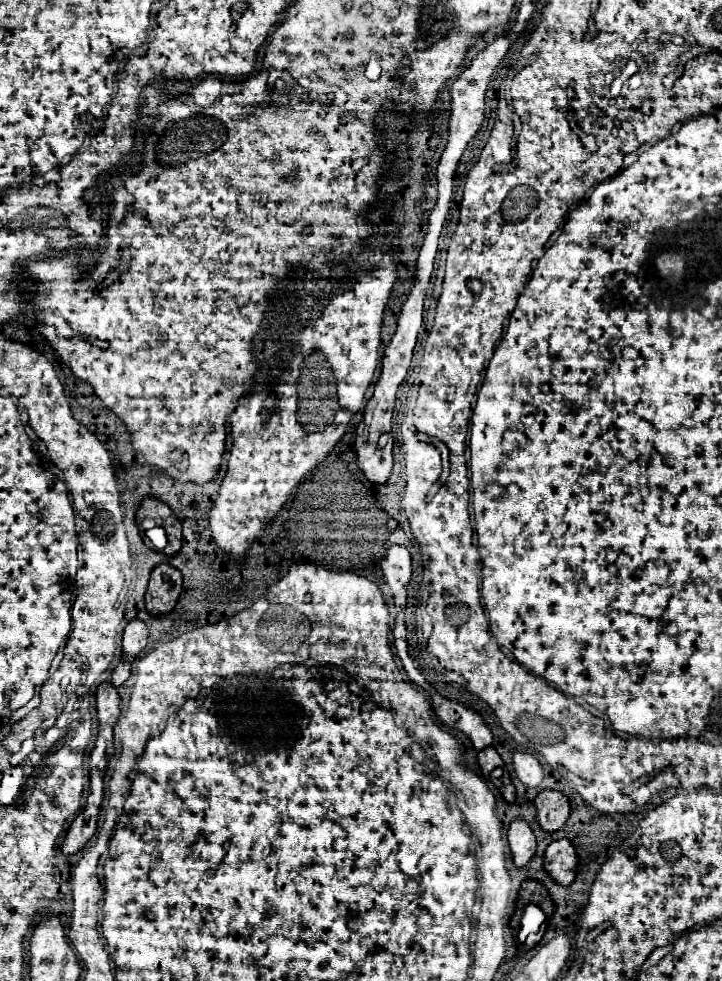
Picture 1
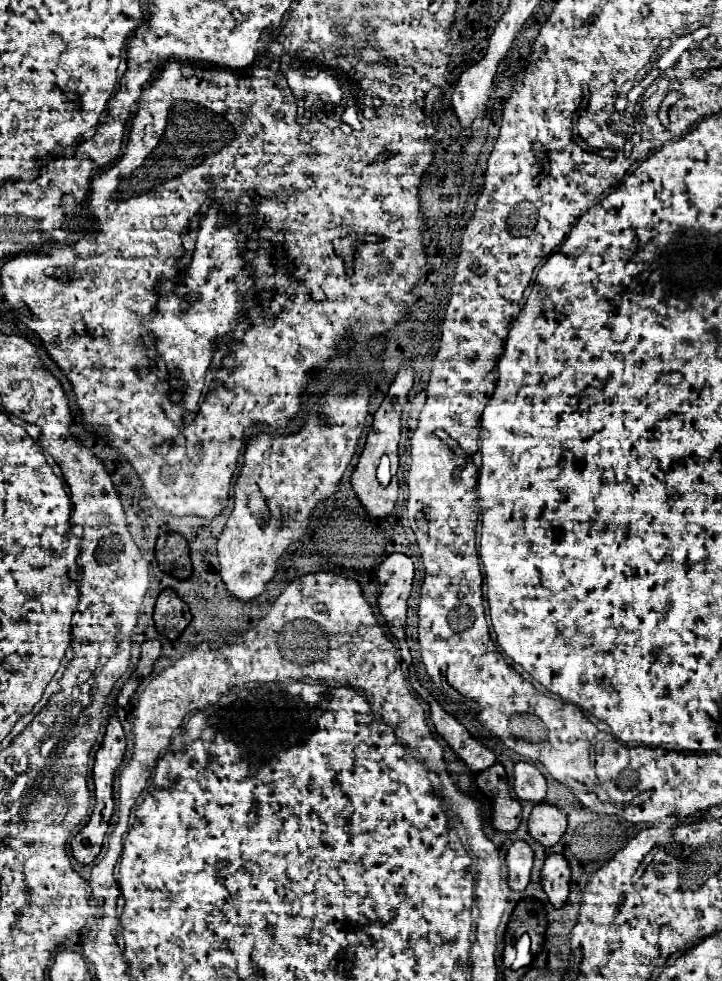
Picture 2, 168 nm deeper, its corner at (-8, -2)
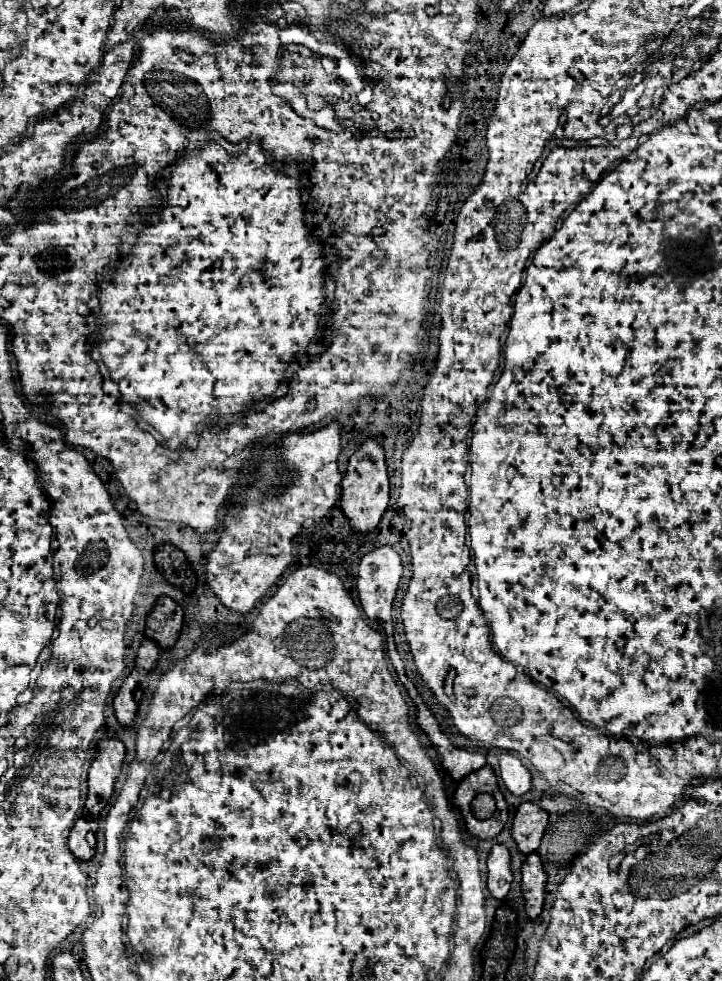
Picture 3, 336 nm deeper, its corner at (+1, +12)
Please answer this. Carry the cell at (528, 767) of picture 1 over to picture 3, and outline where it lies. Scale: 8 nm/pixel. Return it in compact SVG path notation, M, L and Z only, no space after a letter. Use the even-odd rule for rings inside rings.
M501 754L499 756L499 768L501 768L501 780L507 786L507 790L515 796L523 796L531 788L531 774L521 764L521 760L513 754Z

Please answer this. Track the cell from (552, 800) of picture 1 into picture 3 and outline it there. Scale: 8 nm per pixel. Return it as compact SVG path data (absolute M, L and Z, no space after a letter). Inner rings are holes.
M523 802L513 818L511 838L517 842L517 850L521 854L537 852L543 830L547 826L547 812L533 802Z

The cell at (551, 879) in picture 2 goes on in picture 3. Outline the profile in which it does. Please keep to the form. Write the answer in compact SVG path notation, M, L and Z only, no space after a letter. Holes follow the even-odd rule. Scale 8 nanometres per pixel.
M529 854L521 866L521 890L525 898L525 910L529 922L535 922L543 912L543 896L545 896L545 870L539 854Z

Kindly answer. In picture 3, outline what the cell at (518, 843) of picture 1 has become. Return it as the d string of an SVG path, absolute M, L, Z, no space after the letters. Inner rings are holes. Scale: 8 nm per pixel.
M495 844L487 858L487 888L489 894L497 900L503 900L509 892L509 884L513 880L509 850L503 844Z

